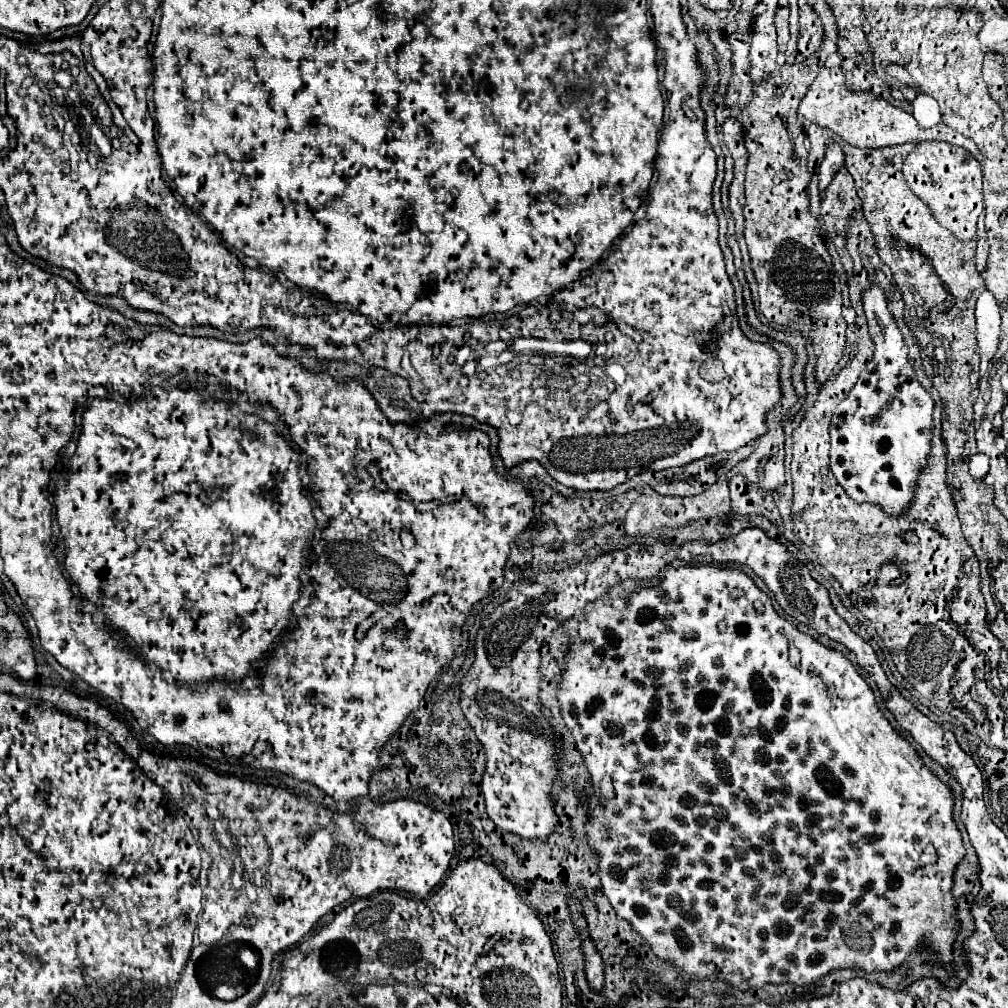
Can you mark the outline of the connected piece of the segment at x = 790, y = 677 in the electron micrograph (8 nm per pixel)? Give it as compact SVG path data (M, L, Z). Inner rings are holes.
M667 566L663 570L663 576L659 584L651 588L639 588L637 592L623 592L613 602L603 602L591 606L585 614L585 618L579 622L579 628L575 634L571 634L571 644L565 654L565 668L557 676L557 698L561 704L561 716L565 720L565 726L569 728L577 750L581 752L587 770L591 775L591 786L593 793L589 796L589 812L587 812L587 822L585 822L585 832L589 838L589 848L599 860L599 878L603 886L603 894L609 898L615 914L619 918L625 918L633 930L641 934L645 942L649 942L653 954L665 962L669 962L673 968L679 970L681 978L685 980L705 980L705 978L719 978L719 980L729 980L731 974L739 974L747 986L751 988L761 988L765 984L795 984L795 986L811 986L823 976L827 976L833 970L843 970L843 968L861 968L865 972L895 972L901 968L907 960L917 956L917 950L929 948L931 956L925 958L925 964L941 964L949 976L955 974L953 968L953 944L957 938L957 932L961 930L961 922L957 918L957 902L951 894L953 888L953 874L957 870L957 864L965 856L965 846L961 840L961 832L953 820L953 790L949 784L939 780L921 760L917 750L889 724L889 720L883 716L875 702L875 694L867 680L857 672L857 668L847 660L845 654L841 654L835 648L819 644L813 636L797 630L787 618L781 618L773 602L767 594L763 594L757 584L739 568L717 568L717 566ZM933 846L933 856L923 856L925 850Z

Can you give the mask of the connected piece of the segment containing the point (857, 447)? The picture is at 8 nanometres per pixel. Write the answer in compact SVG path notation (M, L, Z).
M871 286L863 294L863 306L869 322L869 334L875 342L873 360L867 364L865 372L857 380L855 388L843 400L833 418L831 418L831 470L837 482L843 486L847 496L857 502L869 502L881 506L889 516L901 516L915 500L917 478L927 468L927 460L931 454L931 432L933 432L933 398L919 384L913 368L913 360L909 358L907 342L893 320L893 314L887 308L885 294L879 286Z

